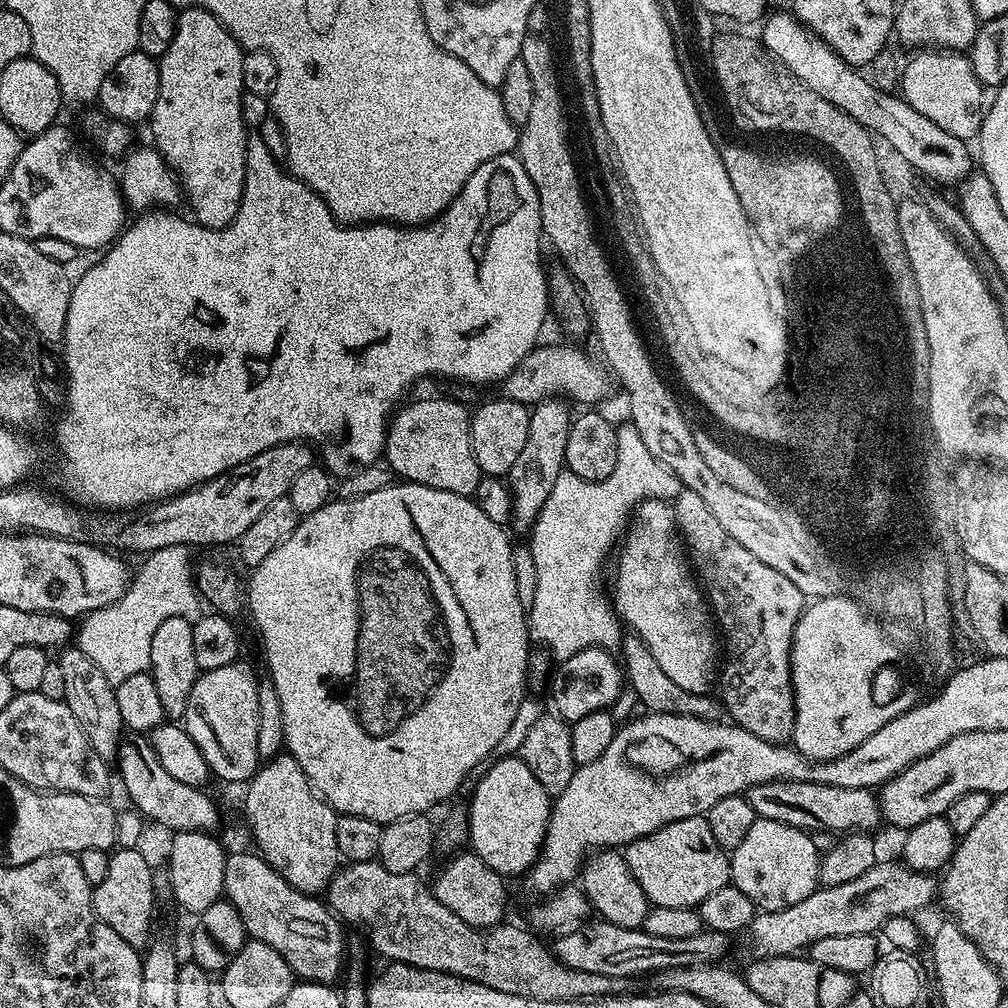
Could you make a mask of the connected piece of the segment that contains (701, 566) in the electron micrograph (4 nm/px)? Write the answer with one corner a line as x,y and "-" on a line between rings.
687,490
680,491
674,498
674,511
676,514
676,526
682,537
683,543
686,545
686,551
690,557
690,563
694,569
695,575
698,577
699,583
702,585
703,591
706,593
706,599
710,605
710,611
714,617
715,623
718,625
719,635
722,637
722,652
728,655
728,661
723,661
722,667
718,672
718,688
720,684
720,692
718,691
718,699
722,705
723,711
730,715
731,723
738,725
739,728
750,730
750,734
754,734
758,738
762,738
771,744
783,744
791,741
792,727
794,726
794,698
792,694
792,635
796,629
796,623
800,617
800,613
806,607
806,597
798,590
798,586
794,586
794,582
790,582
790,578
786,578
786,574
778,574
778,570
774,570
770,566
766,566
766,562
758,562
758,558
754,558
754,554
750,554
750,550
746,550
746,546
742,546
742,542
738,542
735,538
730,538
730,534
726,534
726,529
715,520
714,514
710,514
706,502
702,502
702,498
698,498
698,494

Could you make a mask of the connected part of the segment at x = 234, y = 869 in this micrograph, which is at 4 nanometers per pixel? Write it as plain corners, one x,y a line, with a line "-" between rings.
236,852
226,855
226,872
224,874
224,896
228,903
238,910
244,923
245,933
258,942
266,942
266,946
278,950
282,958
290,966
293,977
301,981
309,980
319,984
335,985
341,979
346,968
344,960
344,932
341,921
337,919
331,908
323,899
315,895
300,892
282,874
278,874
264,860
263,856
252,852

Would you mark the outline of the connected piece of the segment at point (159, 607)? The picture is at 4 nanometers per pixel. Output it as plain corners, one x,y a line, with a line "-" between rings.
162,546
162,550
154,550
143,557
140,569
135,569
131,577
126,594
116,604
111,604
105,608
99,608
89,612
78,624
78,647
86,654
94,665
105,674
109,682
115,686
126,682
126,678
131,678
134,674
142,674
152,667
150,662
150,641
154,638
154,633
166,618
178,618
179,616
195,617
200,606
202,607
202,597
196,586
194,575
194,561
189,549
185,546

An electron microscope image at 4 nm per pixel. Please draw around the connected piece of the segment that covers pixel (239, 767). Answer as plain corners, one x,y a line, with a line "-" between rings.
243,662
230,666
218,666
218,670
200,672
194,682
194,690
190,690
190,702
182,717
182,727
194,738
194,746
202,750
202,758
206,758
209,773
220,780
241,780
247,782
256,775
261,763
258,754
258,677
252,668

